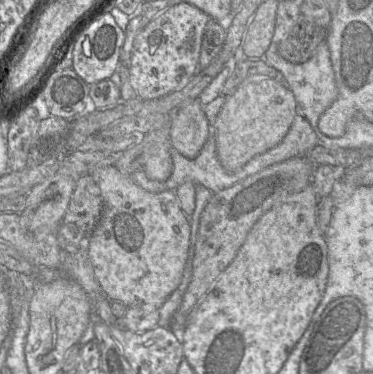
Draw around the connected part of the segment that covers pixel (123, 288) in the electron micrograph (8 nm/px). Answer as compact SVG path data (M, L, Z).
M115 166L96 167L89 174L98 185L103 199L103 213L89 237L89 259L92 263L96 279L101 286L101 291L111 301L120 301L127 307L140 305L154 305L158 309L165 303L168 297L178 288L182 281L183 272L188 258L191 224L190 218L184 213L175 191L167 190L161 193L152 193L135 184L131 177L120 172Z

